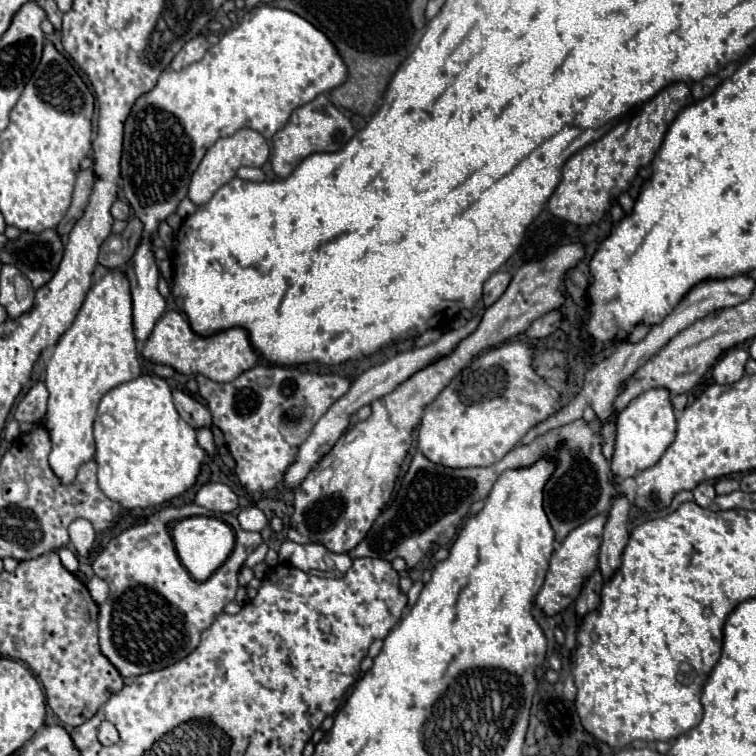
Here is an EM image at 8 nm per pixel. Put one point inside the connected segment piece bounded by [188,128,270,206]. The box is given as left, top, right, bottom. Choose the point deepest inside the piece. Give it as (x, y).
(246, 147)

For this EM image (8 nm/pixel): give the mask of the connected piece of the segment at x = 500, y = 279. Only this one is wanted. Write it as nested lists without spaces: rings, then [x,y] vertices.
[[[496,272],[494,276],[490,276],[490,280],[486,280],[484,284],[484,296],[482,296],[484,306],[492,306],[504,294],[510,280],[512,276],[508,272]]]

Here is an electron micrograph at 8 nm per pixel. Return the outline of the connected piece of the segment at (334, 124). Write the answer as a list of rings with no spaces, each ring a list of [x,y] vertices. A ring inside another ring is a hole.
[[[320,94],[312,102],[300,106],[298,110],[292,112],[288,124],[274,134],[274,152],[272,152],[272,170],[280,176],[286,178],[290,172],[310,154],[316,152],[338,152],[346,146],[346,142],[354,136],[352,122],[324,96]]]

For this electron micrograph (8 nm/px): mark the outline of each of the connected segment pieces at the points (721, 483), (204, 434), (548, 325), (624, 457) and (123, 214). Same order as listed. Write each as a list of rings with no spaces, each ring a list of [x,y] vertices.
[[[731,477],[720,479],[715,484],[715,490],[718,495],[729,494],[739,489],[740,489],[739,482]]]
[[[200,428],[198,430],[198,444],[206,450],[206,454],[214,460],[216,456],[216,446],[214,446],[214,440],[212,440],[212,432],[208,428]]]
[[[552,310],[552,312],[548,312],[546,316],[534,320],[532,326],[526,330],[526,336],[528,336],[530,340],[546,338],[546,336],[550,336],[554,330],[558,330],[560,322],[562,322],[562,312],[560,312],[560,310]]]
[[[654,388],[642,392],[634,398],[618,416],[616,420],[616,438],[614,438],[614,452],[612,452],[612,476],[616,484],[622,484],[624,478],[636,476],[638,472],[652,468],[666,448],[672,444],[676,434],[676,416],[670,404],[670,392],[664,388]]]
[[[116,200],[112,204],[112,216],[114,216],[114,220],[128,220],[130,218],[130,206],[128,206],[128,202]]]

